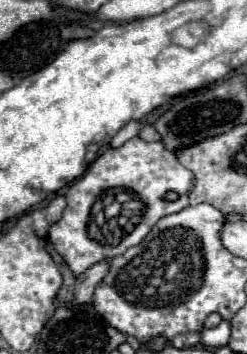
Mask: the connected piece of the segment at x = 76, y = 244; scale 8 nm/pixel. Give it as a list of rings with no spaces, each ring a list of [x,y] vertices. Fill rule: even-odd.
[[[131,138],[123,146],[109,148],[105,154],[101,154],[87,168],[87,172],[69,186],[65,194],[67,208],[63,210],[63,218],[49,228],[49,240],[53,242],[55,250],[65,258],[73,274],[79,276],[101,258],[113,258],[113,256],[123,254],[131,246],[137,246],[159,218],[183,210],[187,206],[187,194],[193,186],[193,180],[195,180],[193,172],[181,166],[175,154],[171,150],[165,150],[161,142],[145,142],[141,138]],[[117,186],[137,190],[137,194],[141,194],[141,200],[145,202],[145,218],[141,218],[141,222],[133,226],[129,234],[121,234],[117,242],[93,242],[93,238],[89,238],[89,210],[93,202],[97,200],[97,194],[101,194],[101,190],[111,190]],[[169,190],[177,192],[179,198],[173,202],[165,200],[165,194]]]

